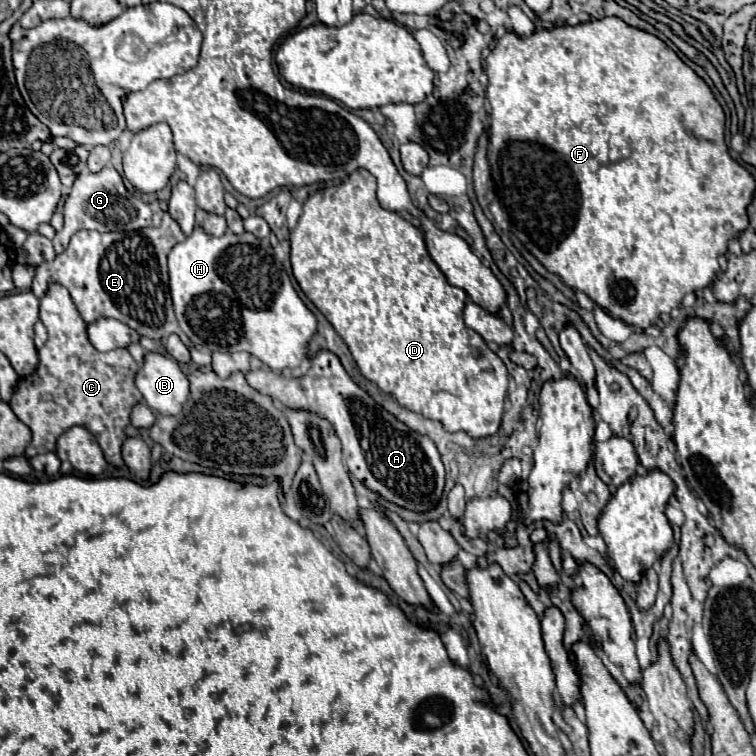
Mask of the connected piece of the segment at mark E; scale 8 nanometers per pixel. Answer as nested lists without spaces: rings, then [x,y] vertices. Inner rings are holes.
[[[169,214],[163,216],[161,226],[157,226],[157,228],[149,226],[149,228],[143,228],[137,232],[101,234],[95,230],[79,230],[71,238],[67,250],[57,254],[57,258],[53,262],[43,262],[37,266],[37,274],[33,278],[33,294],[37,298],[43,296],[47,290],[47,282],[55,280],[71,292],[71,298],[85,322],[95,322],[95,318],[107,316],[107,318],[115,318],[115,320],[127,324],[129,328],[133,328],[137,334],[141,334],[145,338],[163,340],[163,338],[167,338],[167,334],[177,334],[191,348],[193,342],[183,334],[183,330],[177,324],[175,312],[173,312],[171,290],[169,290],[169,272],[167,272],[167,254],[171,252],[171,248],[177,242],[183,242],[183,238],[185,238],[183,230]]]

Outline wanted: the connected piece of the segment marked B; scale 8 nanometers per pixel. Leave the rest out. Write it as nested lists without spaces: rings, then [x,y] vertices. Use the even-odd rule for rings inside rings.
[[[145,352],[143,364],[141,364],[139,372],[135,374],[135,386],[143,394],[143,400],[147,402],[147,406],[151,410],[155,410],[157,414],[177,414],[177,412],[181,412],[181,406],[183,406],[183,402],[187,400],[187,394],[189,394],[189,380],[181,372],[179,364],[171,356],[163,356],[159,352]]]

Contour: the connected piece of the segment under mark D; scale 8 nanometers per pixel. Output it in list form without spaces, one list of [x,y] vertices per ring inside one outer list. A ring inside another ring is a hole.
[[[355,170],[349,176],[349,180],[345,180],[343,184],[331,186],[331,188],[325,188],[325,190],[319,190],[315,194],[311,194],[305,200],[305,204],[301,204],[301,202],[297,202],[293,198],[291,204],[289,204],[289,210],[287,210],[287,222],[289,222],[289,228],[293,228],[297,224],[291,230],[293,276],[297,278],[301,290],[305,292],[305,296],[323,312],[323,316],[333,324],[333,328],[337,330],[337,334],[345,340],[345,344],[349,346],[349,350],[353,354],[353,360],[357,362],[361,374],[365,378],[369,378],[371,382],[375,382],[383,392],[391,394],[407,410],[419,412],[419,414],[423,414],[429,420],[439,420],[445,426],[445,430],[449,430],[449,432],[463,430],[463,432],[467,432],[473,438],[483,438],[483,436],[495,434],[497,428],[499,428],[499,424],[501,424],[503,402],[505,402],[505,396],[507,396],[507,382],[509,382],[507,368],[501,362],[501,358],[497,354],[493,354],[485,346],[483,340],[481,340],[483,348],[481,346],[475,348],[477,346],[477,342],[473,340],[475,332],[471,332],[465,326],[465,322],[463,322],[463,308],[465,308],[465,302],[467,302],[467,292],[461,290],[461,288],[457,288],[457,286],[451,286],[447,282],[445,274],[439,270],[439,266],[433,262],[433,258],[427,252],[427,244],[425,244],[423,232],[417,226],[413,226],[411,222],[407,222],[403,216],[399,216],[397,212],[389,212],[389,210],[385,210],[379,204],[377,196],[375,196],[375,178],[367,170]]]

